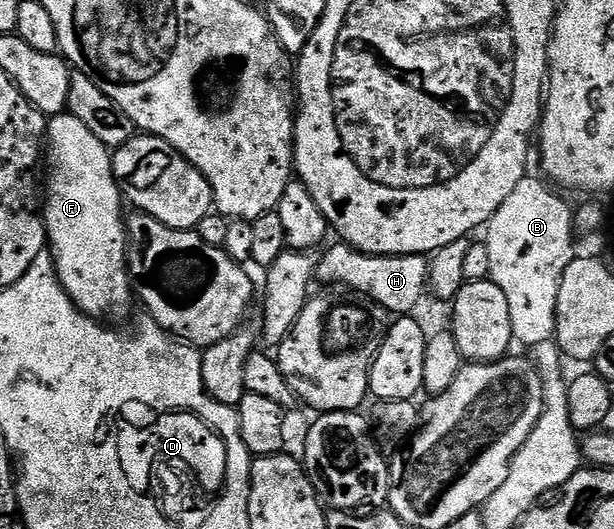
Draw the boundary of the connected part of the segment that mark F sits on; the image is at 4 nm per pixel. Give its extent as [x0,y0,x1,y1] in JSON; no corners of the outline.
[44,112,132,320]

